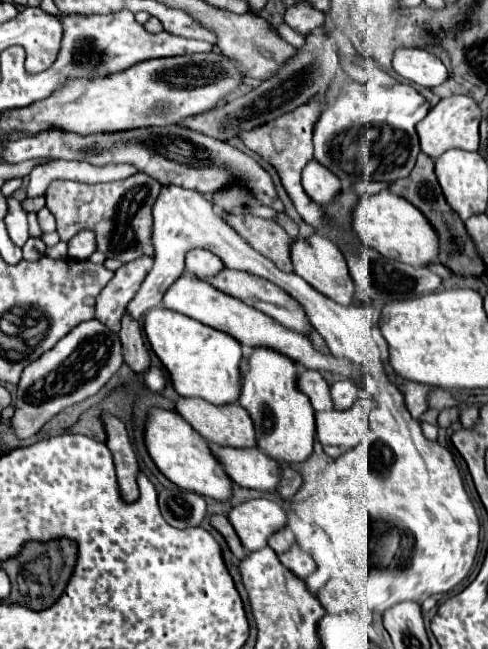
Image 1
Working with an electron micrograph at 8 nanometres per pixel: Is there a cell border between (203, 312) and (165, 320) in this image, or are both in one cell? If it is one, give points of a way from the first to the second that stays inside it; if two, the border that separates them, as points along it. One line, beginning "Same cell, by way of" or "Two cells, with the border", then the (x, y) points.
Two cells, with the border (160, 306), (176, 311), (181, 315), (186, 315), (191, 319), (196, 319), (199, 323), (213, 327), (213, 329), (224, 331)

